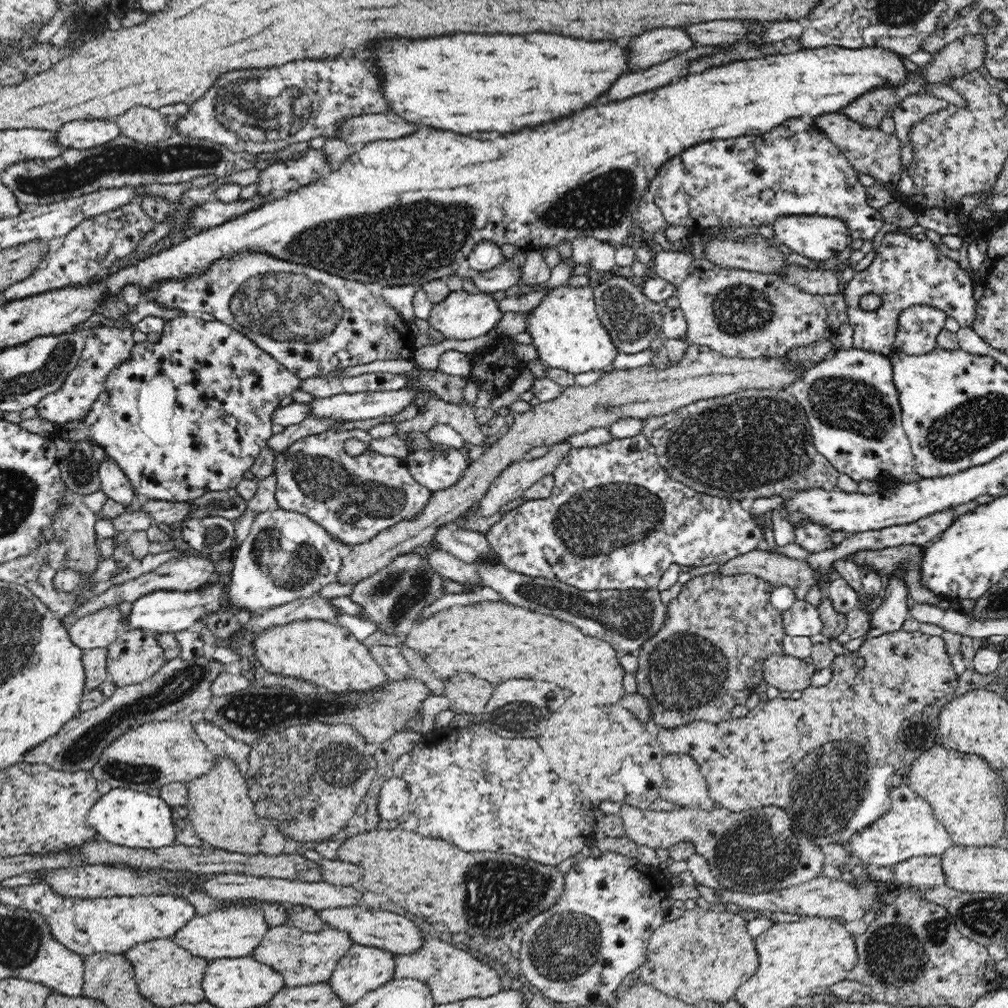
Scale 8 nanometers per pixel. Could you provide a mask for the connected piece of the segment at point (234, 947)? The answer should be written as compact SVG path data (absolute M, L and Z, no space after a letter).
M230 907L216 909L204 916L196 916L170 938L192 955L209 962L221 958L250 957L268 930L260 907Z

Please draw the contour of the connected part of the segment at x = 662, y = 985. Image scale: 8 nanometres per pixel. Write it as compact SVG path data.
M697 906L682 917L666 921L650 936L647 959L625 982L652 985L686 1004L711 1000L718 1004L734 999L734 992L758 968L754 940L746 930L748 921L738 913L712 912Z

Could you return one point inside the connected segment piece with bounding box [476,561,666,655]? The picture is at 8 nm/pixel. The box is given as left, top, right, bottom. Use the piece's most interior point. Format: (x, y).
(626, 619)

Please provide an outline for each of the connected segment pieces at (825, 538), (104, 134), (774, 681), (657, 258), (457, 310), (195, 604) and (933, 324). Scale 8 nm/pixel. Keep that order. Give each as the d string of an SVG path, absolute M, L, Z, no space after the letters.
M812 523L798 525L797 527L793 525L792 527L796 537L795 543L800 544L802 548L806 548L811 553L822 552L822 550L832 548L840 540L850 536L846 532L834 531L834 529Z
M108 119L73 120L67 122L58 132L58 143L68 148L90 149L108 144L122 136L122 130Z
M785 654L770 656L763 662L763 677L769 687L781 692L803 692L811 686L811 676L806 671L808 660Z
M692 250L689 251L658 251L652 258L653 275L676 286L687 278L687 270L695 261Z
M465 291L451 292L442 302L433 304L429 313L428 323L444 335L444 338L452 340L472 340L484 336L491 328L496 326L502 313L498 309L497 302L486 293L468 294Z
M207 584L205 588L196 591L168 591L158 590L148 592L137 598L131 606L131 612L126 616L130 627L136 630L144 630L154 634L176 633L185 629L191 629L201 618L213 610L228 607L228 595L224 586Z
M914 305L898 317L895 351L926 354L937 347L937 336L944 329L947 314L930 305Z

